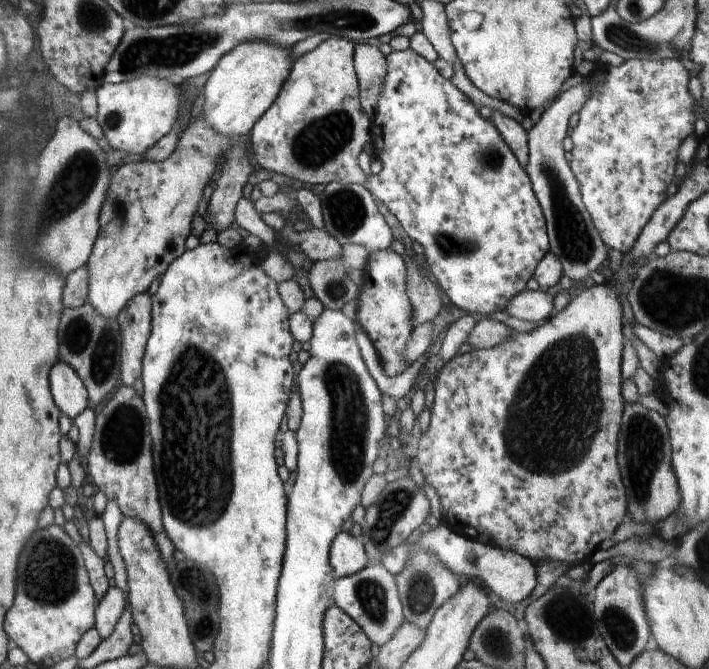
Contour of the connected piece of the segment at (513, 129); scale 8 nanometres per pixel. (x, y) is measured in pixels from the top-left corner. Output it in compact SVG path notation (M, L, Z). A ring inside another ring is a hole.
M489 109L486 111L486 114L489 115L502 140L518 159L520 166L526 166L529 149L527 131L520 123L517 123L514 119L505 116L496 109Z

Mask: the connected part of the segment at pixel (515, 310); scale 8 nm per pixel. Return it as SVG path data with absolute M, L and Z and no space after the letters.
M524 289L510 298L503 310L509 317L516 317L524 322L540 322L552 312L553 300L554 291Z

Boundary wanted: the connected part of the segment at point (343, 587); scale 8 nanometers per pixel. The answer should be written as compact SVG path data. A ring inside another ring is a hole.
M380 562L368 564L356 574L336 578L334 583L334 605L343 610L366 633L374 644L386 644L395 630L405 621L395 576Z

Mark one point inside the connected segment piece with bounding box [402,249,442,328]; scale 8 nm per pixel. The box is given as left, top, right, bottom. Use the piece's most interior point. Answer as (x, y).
(423, 295)

